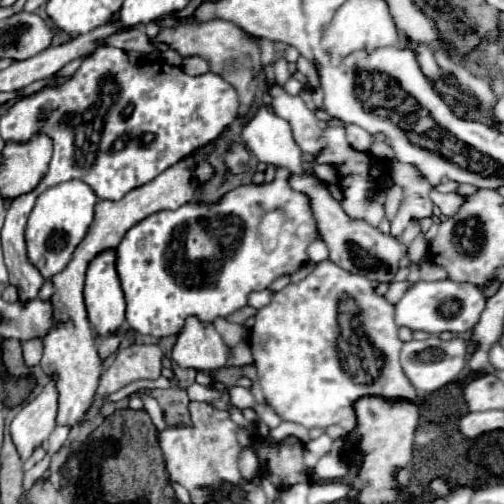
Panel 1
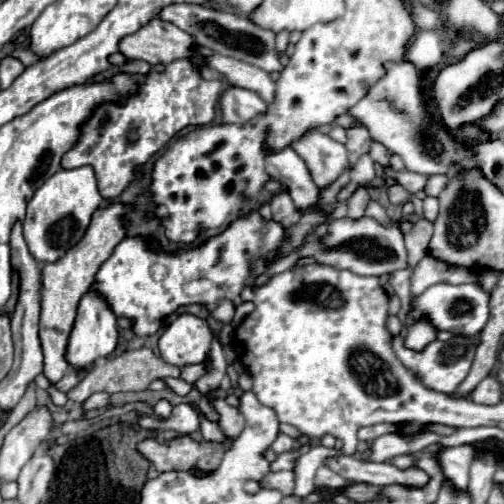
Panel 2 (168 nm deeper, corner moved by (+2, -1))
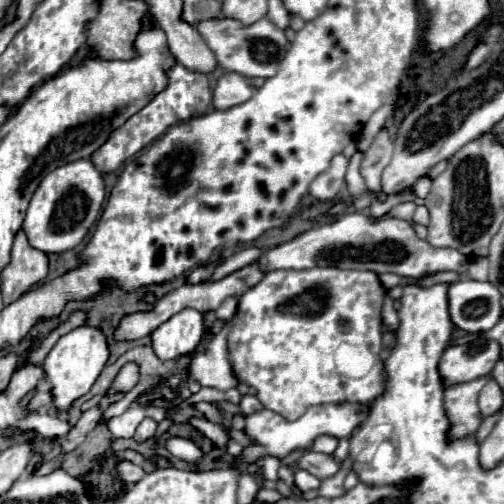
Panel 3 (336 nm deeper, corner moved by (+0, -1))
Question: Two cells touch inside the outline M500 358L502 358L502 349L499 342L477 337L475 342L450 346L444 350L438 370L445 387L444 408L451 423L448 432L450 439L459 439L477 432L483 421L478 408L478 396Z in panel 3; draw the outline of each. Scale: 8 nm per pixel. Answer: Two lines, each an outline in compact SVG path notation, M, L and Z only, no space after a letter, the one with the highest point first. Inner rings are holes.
M475 337L475 342L447 347L440 359L438 370L444 387L470 382L483 376L490 377L502 349L496 340Z
M488 376L445 387L444 408L451 423L448 436L459 439L477 432L483 421L478 408L478 396L487 384Z

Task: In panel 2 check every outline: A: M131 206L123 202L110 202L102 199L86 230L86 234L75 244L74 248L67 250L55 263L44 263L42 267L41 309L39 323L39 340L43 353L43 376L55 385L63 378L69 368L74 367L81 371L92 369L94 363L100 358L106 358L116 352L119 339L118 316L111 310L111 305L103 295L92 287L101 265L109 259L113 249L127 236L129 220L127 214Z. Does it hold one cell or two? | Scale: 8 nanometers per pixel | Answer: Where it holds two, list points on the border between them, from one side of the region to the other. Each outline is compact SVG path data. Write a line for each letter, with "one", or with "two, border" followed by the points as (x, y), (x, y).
A: two, border (92, 288), (80, 298), (68, 335), (65, 354), (66, 360), (72, 366)

